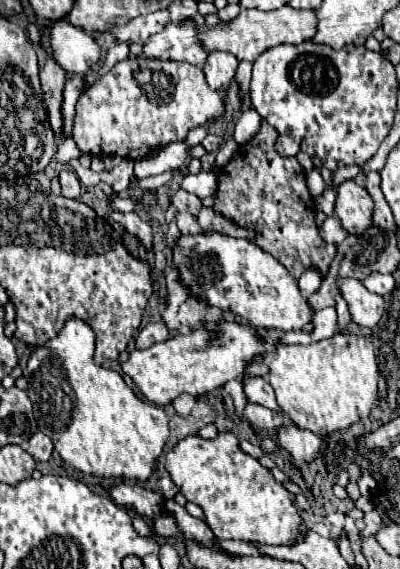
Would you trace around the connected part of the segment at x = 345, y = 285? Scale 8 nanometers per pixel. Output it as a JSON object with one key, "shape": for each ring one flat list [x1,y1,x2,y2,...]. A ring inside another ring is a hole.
{"shape":[[340,278,338,290,342,298,348,302,348,310,352,320,362,328,372,328,380,322,384,314,384,298,366,290,360,280,354,278]]}

